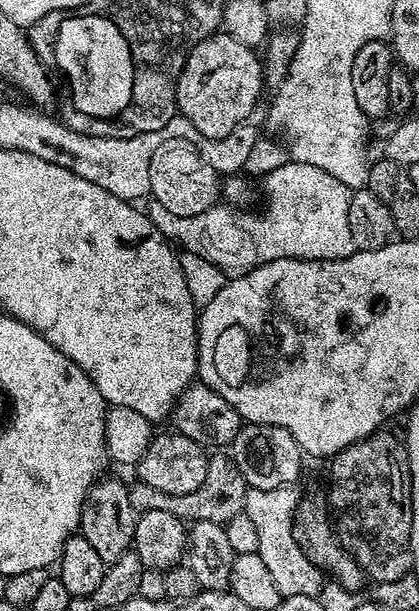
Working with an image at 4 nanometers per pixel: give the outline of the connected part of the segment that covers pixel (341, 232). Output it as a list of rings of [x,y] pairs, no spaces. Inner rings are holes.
[[[283,162],[264,179],[265,207],[261,215],[251,215],[244,211],[248,209],[236,205],[217,205],[206,209],[206,213],[194,213],[194,217],[178,217],[152,201],[146,207],[148,219],[180,251],[198,253],[198,257],[206,257],[206,261],[218,265],[226,273],[252,271],[279,259],[345,259],[353,255],[357,249],[354,237],[350,237],[350,188],[342,185],[338,177],[330,177],[326,169],[318,169],[318,165]]]

